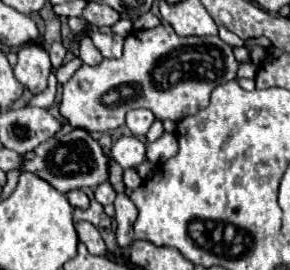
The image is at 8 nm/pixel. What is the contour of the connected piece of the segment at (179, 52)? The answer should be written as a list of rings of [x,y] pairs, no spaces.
[[[158,24],[150,30],[132,30],[124,40],[124,54],[120,58],[102,60],[96,66],[82,64],[72,78],[64,84],[64,96],[60,114],[66,118],[64,128],[56,136],[64,136],[74,128],[86,128],[88,132],[108,132],[116,130],[124,124],[124,116],[128,110],[134,108],[148,108],[156,114],[158,120],[172,120],[178,122],[190,114],[208,106],[210,92],[236,78],[238,60],[232,54],[232,46],[222,42],[218,36],[188,36],[180,38],[174,34],[170,24]]]

